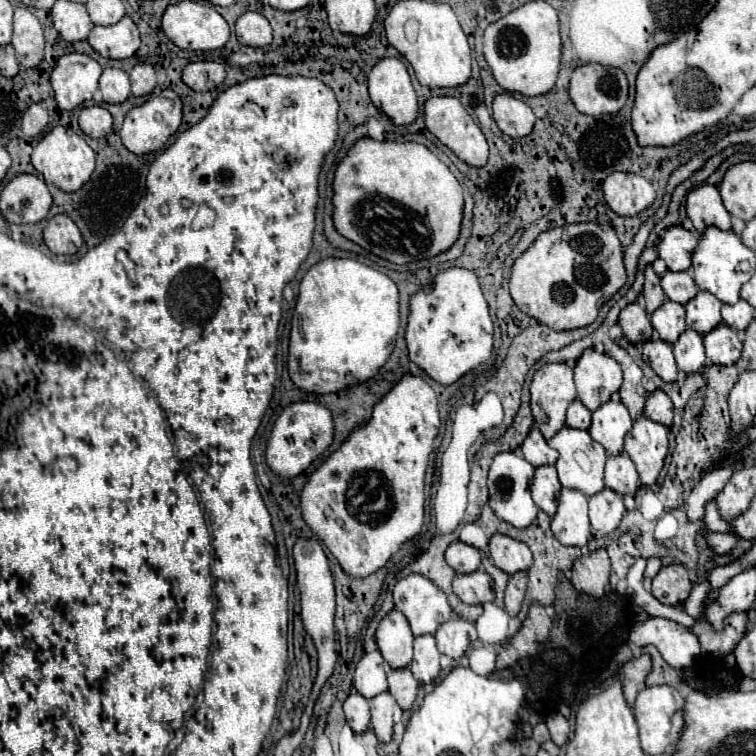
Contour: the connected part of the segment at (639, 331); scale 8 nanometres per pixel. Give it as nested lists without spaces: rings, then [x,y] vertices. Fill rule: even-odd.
[[[631,302],[621,310],[619,326],[623,328],[625,338],[631,340],[633,344],[653,338],[653,326],[651,326],[649,314],[641,302]]]

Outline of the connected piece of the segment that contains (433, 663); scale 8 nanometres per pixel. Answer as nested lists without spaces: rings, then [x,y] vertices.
[[[425,634],[425,636],[417,636],[413,642],[415,654],[413,654],[413,662],[411,662],[411,672],[413,676],[421,682],[433,682],[439,674],[439,650],[435,644],[435,638]]]

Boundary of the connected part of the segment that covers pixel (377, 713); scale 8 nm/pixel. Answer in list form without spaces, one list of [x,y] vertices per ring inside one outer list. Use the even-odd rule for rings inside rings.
[[[381,692],[369,700],[371,706],[371,728],[381,742],[389,742],[393,736],[393,710],[397,706],[389,692]]]

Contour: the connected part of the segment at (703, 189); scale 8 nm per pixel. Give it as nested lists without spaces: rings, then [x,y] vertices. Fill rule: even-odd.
[[[701,184],[687,194],[687,216],[699,234],[703,226],[711,224],[721,230],[731,230],[731,216],[721,202],[717,186],[711,184]]]

